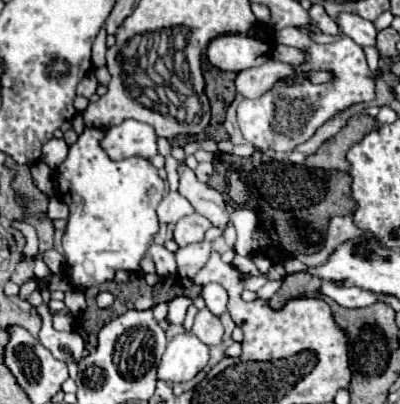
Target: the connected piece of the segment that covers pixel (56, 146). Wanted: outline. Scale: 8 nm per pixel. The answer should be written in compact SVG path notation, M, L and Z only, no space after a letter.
M51 138L45 146L43 146L43 154L41 154L41 160L49 166L49 168L57 168L65 156L67 156L67 150L69 146L65 144L65 140L57 140L57 138Z

